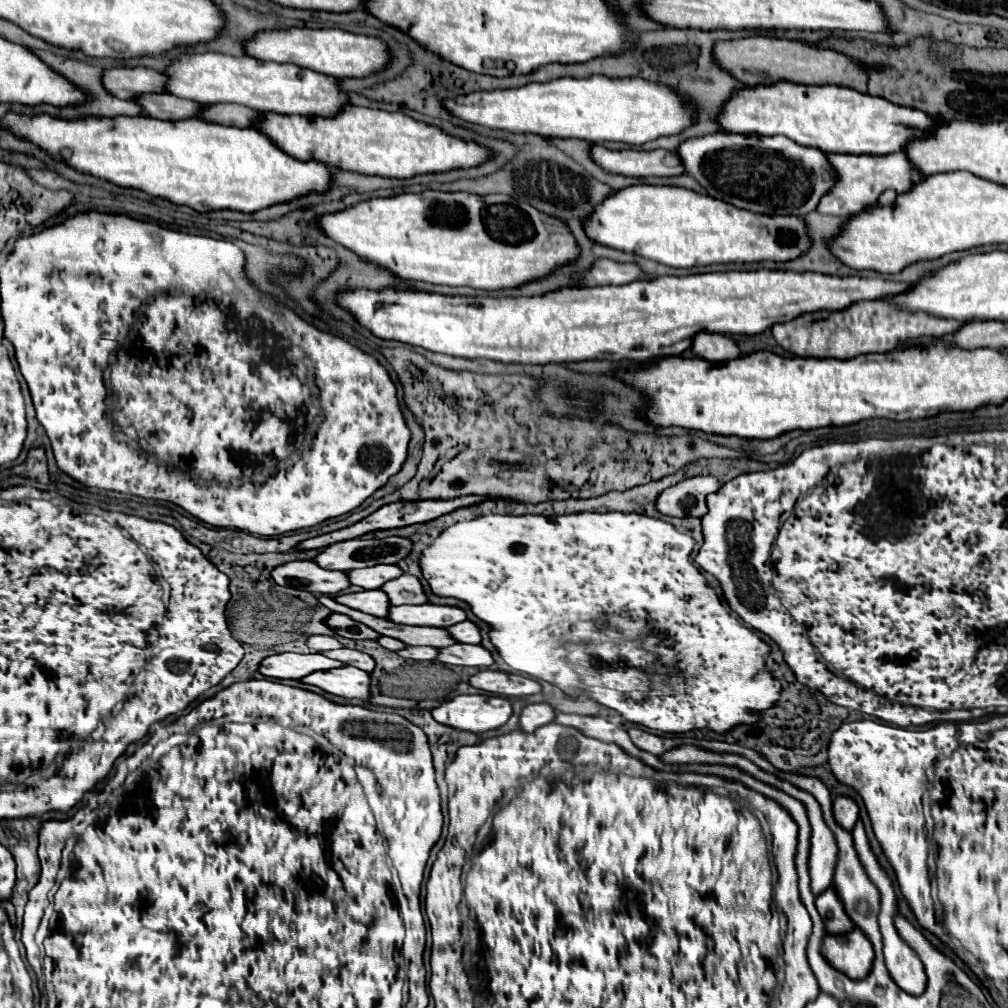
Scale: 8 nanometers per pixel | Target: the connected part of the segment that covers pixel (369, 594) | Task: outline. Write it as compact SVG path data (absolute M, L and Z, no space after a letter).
M376 589L376 591L360 591L360 593L352 593L352 595L336 595L334 601L358 609L362 613L374 615L374 617L386 617L388 615L388 597L384 597L384 591Z

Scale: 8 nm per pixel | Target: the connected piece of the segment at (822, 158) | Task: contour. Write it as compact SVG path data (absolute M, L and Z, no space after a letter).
M714 133L704 137L686 139L678 149L688 175L694 177L708 195L764 215L808 215L820 203L820 199L834 187L838 173L830 165L828 155L816 147L804 147L796 141L790 141L784 135L760 137L760 135L742 135L742 133Z

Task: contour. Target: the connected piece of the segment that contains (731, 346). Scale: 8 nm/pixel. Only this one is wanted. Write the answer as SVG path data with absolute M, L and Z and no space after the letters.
M698 333L690 351L706 361L730 361L744 355L734 339L718 333Z

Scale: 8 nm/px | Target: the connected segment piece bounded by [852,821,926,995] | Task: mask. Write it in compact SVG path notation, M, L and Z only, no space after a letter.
M862 821L856 823L856 827L852 829L852 837L854 837L854 849L858 853L858 859L862 861L864 865L864 871L866 875L870 877L872 883L876 883L876 889L880 891L880 913L878 913L878 925L880 925L880 933L882 933L882 943L884 943L884 963L886 963L886 969L892 977L892 981L908 995L922 995L924 989L926 989L926 973L924 973L924 965L920 965L920 959L916 957L916 953L912 953L912 949L908 949L908 945L904 945L904 941L900 941L900 935L896 933L894 929L894 923L892 923L892 917L896 913L896 895L894 895L894 889L892 889L892 883L888 879L888 875L882 871L882 867L878 865L870 845L868 845L868 839L866 839L866 833L864 833L864 825Z

